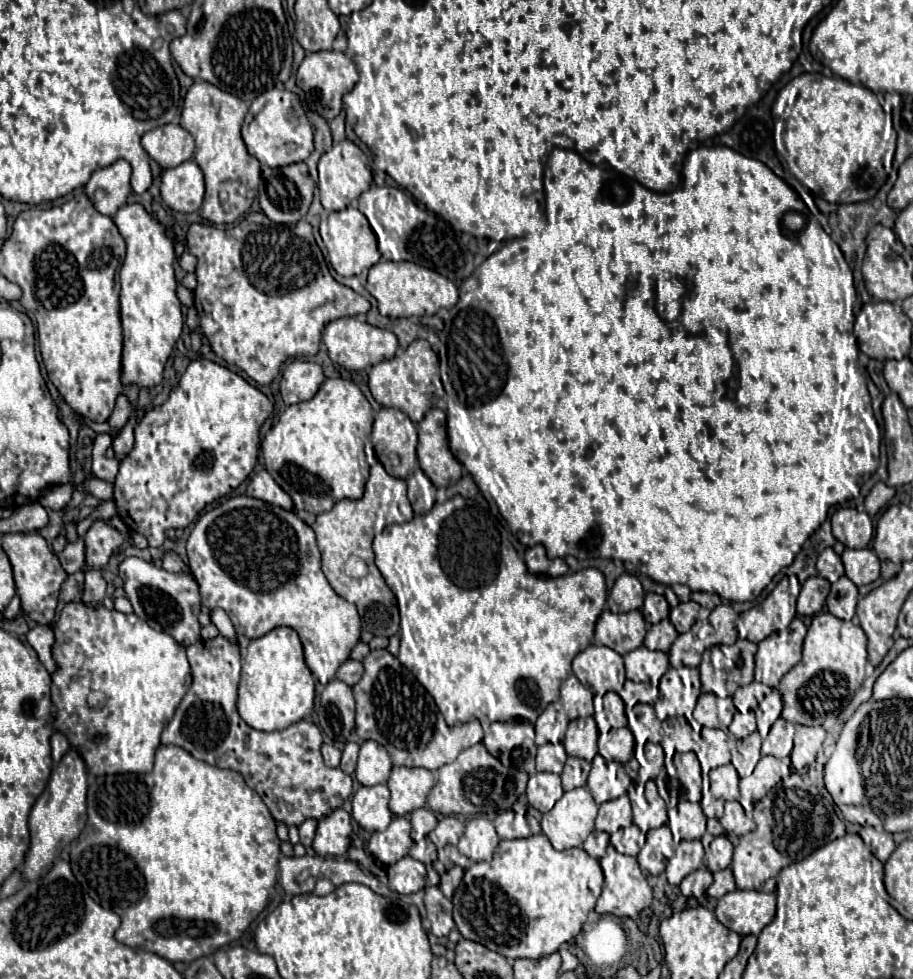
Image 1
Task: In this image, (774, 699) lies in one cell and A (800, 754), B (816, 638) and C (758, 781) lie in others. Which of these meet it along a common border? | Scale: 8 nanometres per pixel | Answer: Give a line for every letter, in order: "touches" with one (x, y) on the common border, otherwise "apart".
A: apart
B: touches (782, 700)
C: apart

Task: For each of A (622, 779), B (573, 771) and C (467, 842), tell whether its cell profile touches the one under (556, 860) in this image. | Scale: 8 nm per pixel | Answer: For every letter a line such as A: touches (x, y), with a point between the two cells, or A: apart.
A: apart
B: apart
C: touches (495, 849)

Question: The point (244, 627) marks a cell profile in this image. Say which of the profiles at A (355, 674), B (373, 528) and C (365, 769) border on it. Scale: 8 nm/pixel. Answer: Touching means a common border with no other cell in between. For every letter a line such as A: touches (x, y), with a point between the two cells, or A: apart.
A: touches (339, 666)
B: touches (329, 581)
C: apart

